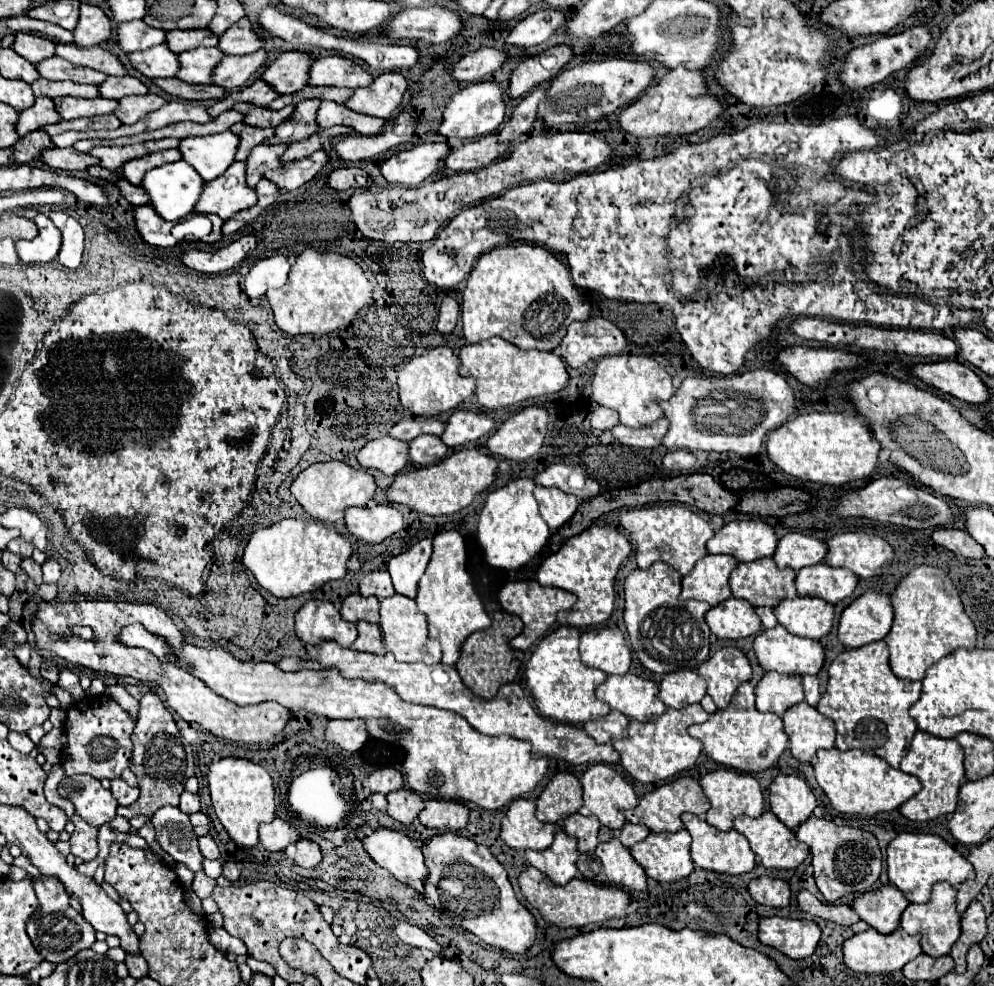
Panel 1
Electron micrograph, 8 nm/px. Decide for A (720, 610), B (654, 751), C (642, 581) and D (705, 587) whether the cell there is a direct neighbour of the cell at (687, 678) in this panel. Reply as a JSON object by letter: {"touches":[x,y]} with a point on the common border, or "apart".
{"A":"apart","B":{"touches":[684,706]},"C":{"touches":[680,669]},"D":"apart"}

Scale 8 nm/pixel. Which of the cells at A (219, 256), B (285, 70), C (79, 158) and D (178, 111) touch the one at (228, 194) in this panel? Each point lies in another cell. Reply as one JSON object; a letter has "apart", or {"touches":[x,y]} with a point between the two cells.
{"A":"apart","B":"apart","C":"apart","D":"apart"}

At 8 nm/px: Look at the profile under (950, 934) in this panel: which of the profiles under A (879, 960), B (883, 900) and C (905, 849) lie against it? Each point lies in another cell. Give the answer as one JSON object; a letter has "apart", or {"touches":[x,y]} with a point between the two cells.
{"A":{"touches":[913,934]},"B":{"touches":[901,914]},"C":{"touches":[930,891]}}

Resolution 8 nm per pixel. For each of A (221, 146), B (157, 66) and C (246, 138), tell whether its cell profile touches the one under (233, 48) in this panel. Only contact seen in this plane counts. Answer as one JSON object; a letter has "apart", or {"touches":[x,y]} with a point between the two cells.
{"A":"apart","B":"apart","C":"apart"}

